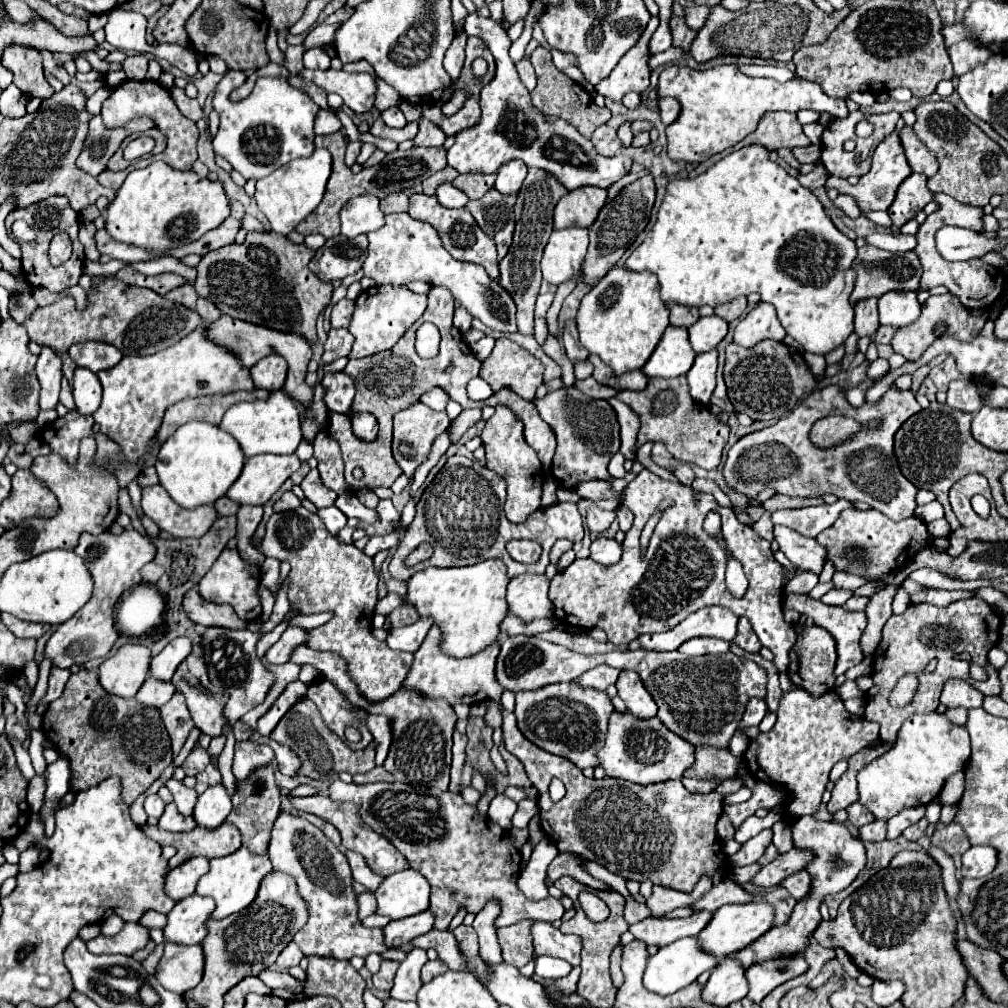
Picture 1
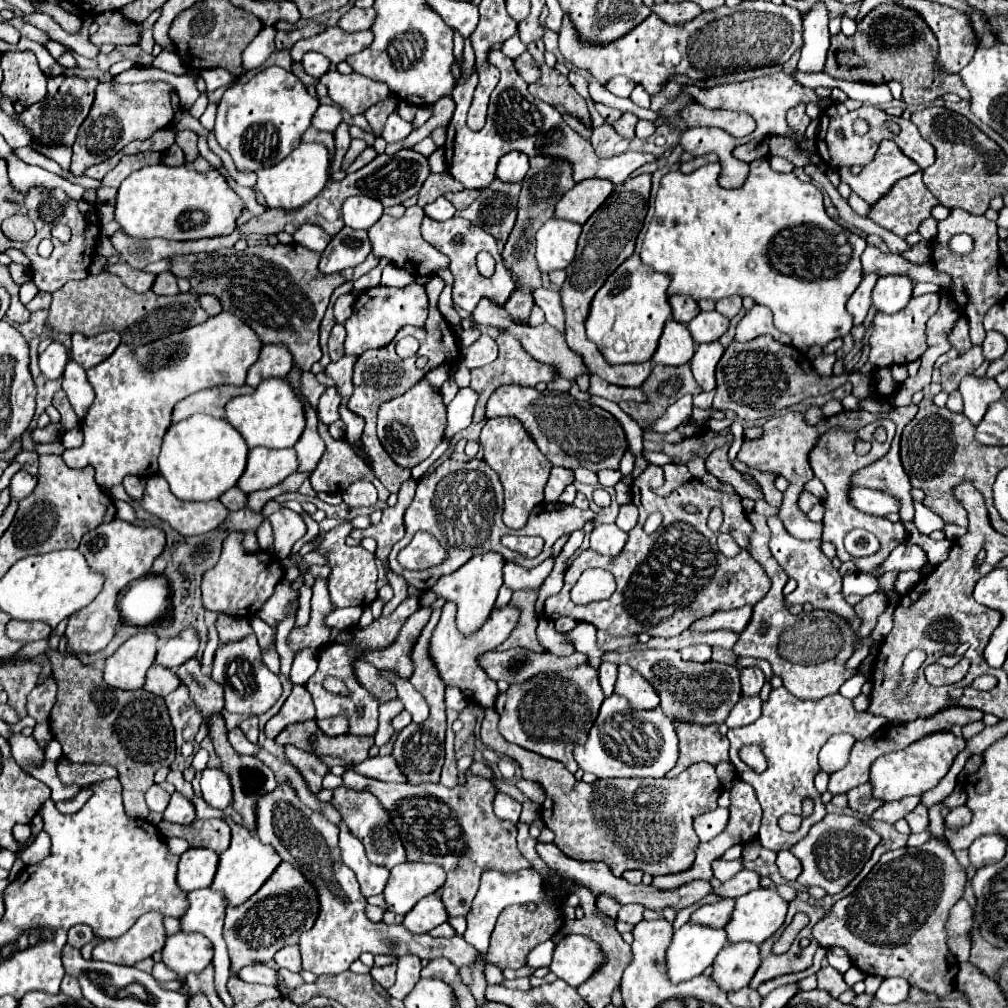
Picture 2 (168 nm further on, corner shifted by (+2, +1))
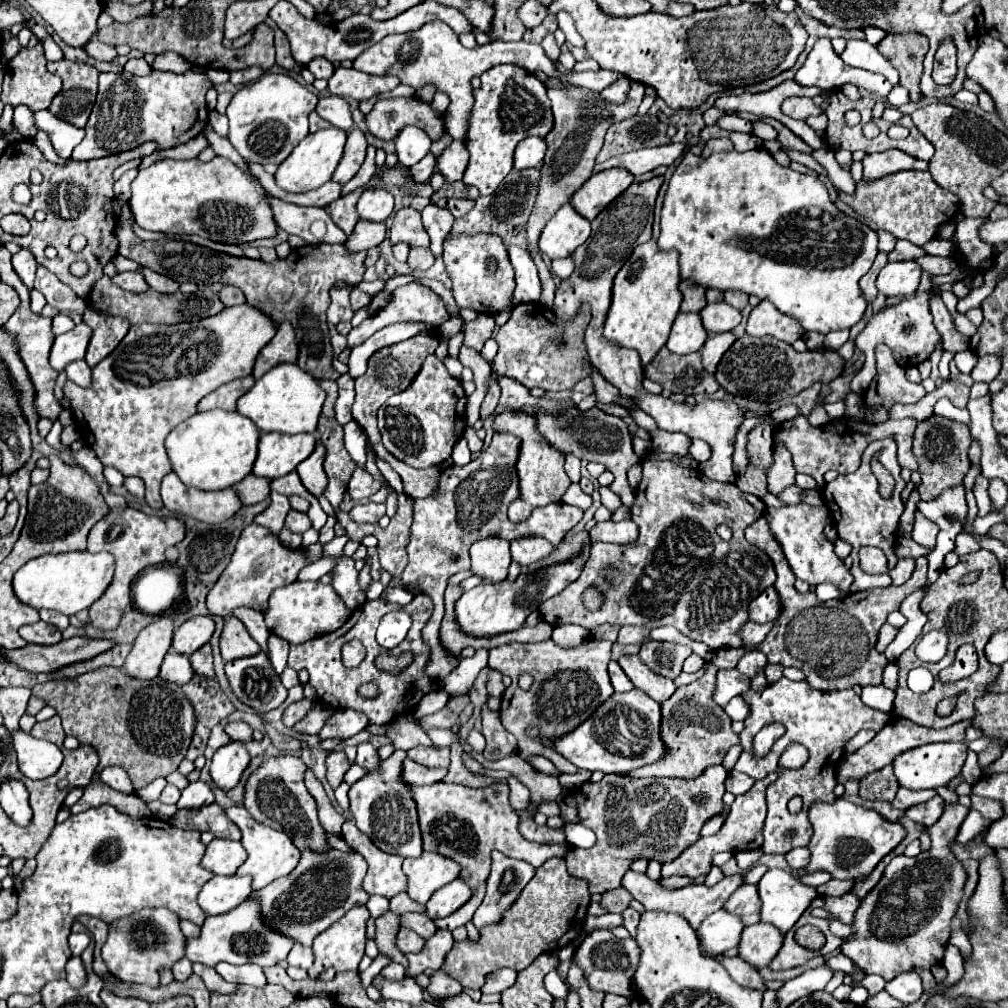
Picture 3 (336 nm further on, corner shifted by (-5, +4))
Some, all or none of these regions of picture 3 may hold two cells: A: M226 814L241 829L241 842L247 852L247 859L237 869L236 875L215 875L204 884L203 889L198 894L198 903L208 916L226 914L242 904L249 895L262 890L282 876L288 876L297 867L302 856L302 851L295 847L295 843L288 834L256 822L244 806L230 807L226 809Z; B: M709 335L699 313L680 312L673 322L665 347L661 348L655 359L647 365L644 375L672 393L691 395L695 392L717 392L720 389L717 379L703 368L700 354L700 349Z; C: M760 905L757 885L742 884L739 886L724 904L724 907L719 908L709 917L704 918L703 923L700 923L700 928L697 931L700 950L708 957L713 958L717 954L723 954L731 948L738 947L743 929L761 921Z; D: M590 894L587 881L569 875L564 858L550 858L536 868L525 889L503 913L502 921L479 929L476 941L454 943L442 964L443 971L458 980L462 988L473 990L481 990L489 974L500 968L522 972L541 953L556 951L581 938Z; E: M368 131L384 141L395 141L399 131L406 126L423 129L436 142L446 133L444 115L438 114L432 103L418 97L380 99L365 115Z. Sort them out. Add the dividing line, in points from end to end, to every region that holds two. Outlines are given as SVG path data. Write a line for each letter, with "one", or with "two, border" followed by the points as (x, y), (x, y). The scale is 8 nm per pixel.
A: two, border (236, 875), (249, 876), (251, 878), (251, 889), (254, 892)
B: two, border (665, 347), (676, 354), (699, 351)
C: two, border (724, 906), (728, 911), (738, 915), (745, 926)
D: one
E: one

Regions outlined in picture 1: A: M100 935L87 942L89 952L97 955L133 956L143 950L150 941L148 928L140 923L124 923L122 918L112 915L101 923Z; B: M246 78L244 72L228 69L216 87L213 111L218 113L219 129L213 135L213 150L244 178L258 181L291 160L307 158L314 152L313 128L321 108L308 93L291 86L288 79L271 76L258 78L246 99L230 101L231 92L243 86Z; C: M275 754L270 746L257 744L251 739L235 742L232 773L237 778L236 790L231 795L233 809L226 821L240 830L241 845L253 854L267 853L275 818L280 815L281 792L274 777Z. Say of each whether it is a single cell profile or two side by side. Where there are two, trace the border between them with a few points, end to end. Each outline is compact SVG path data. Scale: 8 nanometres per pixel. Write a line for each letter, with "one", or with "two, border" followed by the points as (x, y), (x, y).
A: two, border (124, 923), (115, 934), (111, 936), (100, 935)
B: one
C: two, border (273, 763), (259, 766), (245, 777), (237, 779)

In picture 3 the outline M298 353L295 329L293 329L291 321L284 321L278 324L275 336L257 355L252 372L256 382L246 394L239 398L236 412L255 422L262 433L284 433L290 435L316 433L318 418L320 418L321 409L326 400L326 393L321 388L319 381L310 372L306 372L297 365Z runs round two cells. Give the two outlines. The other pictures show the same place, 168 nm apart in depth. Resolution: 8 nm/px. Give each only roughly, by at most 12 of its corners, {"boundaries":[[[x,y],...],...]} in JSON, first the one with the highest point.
{"boundaries":[[[291,321],[278,324],[275,336],[257,355],[255,381],[274,366],[296,363]],[[297,363],[237,401],[262,433],[316,433],[326,393]]]}

